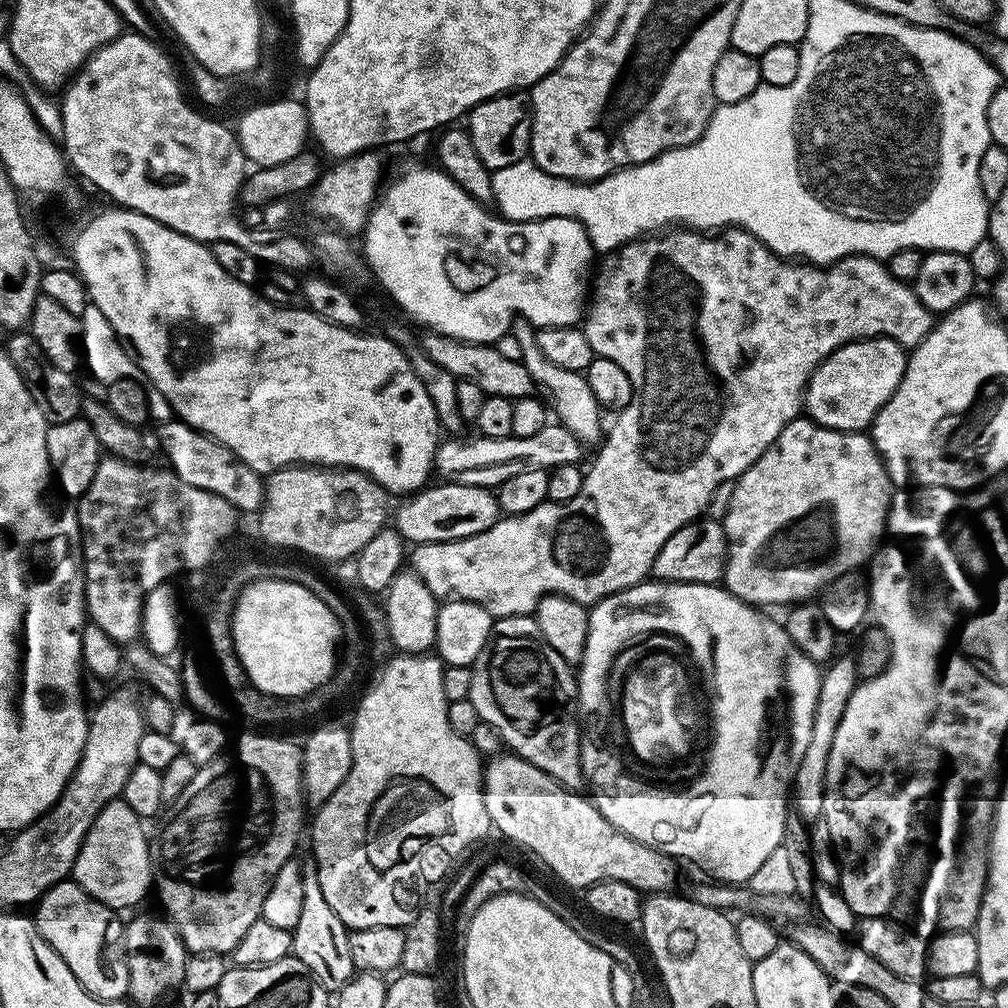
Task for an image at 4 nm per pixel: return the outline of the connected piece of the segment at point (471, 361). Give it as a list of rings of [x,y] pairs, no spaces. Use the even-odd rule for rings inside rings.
[[[431,330],[425,331],[423,334],[425,336],[424,340],[422,336],[422,347],[424,353],[430,358],[430,362],[442,366],[442,370],[455,376],[457,381],[469,380],[474,382],[474,386],[481,388],[485,396],[501,396],[510,398],[512,401],[533,395],[534,385],[526,366],[520,361],[506,358],[505,355],[498,352],[495,346],[471,344],[465,340],[450,338]]]

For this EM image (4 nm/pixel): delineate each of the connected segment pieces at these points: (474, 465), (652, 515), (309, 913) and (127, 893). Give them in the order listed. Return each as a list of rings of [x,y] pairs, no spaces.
[[[549,422],[545,428],[538,430],[530,438],[518,438],[510,435],[506,438],[486,438],[477,435],[476,440],[456,440],[460,438],[444,438],[436,448],[436,462],[434,472],[441,481],[449,484],[465,484],[466,486],[478,486],[479,488],[495,489],[506,478],[514,478],[514,474],[522,474],[522,470],[551,470],[567,464],[580,464],[580,451],[582,445],[570,430],[566,430],[558,422]]]
[[[729,226],[715,234],[705,234],[700,230],[668,230],[663,234],[648,234],[639,240],[623,244],[616,251],[607,253],[601,260],[604,261],[601,264],[599,261],[582,327],[595,355],[610,358],[610,362],[618,362],[618,366],[626,370],[626,378],[630,378],[632,387],[630,406],[623,408],[613,419],[616,421],[613,422],[612,429],[609,432],[607,429],[606,439],[599,445],[600,453],[593,458],[592,465],[587,465],[582,490],[578,490],[578,494],[574,494],[570,502],[545,502],[526,514],[504,516],[497,520],[494,526],[482,530],[482,534],[450,542],[418,544],[411,549],[411,571],[422,578],[422,582],[432,591],[437,601],[469,600],[485,608],[494,618],[526,616],[535,613],[538,602],[544,596],[565,596],[579,604],[591,606],[610,594],[622,591],[623,588],[631,588],[632,585],[641,583],[651,573],[654,558],[658,558],[658,550],[662,550],[666,538],[670,538],[670,534],[682,530],[682,526],[697,519],[703,513],[700,511],[711,502],[712,495],[719,490],[720,483],[723,480],[735,481],[736,477],[743,474],[772,445],[774,438],[782,434],[788,423],[797,419],[798,405],[801,403],[804,389],[808,386],[808,379],[814,374],[816,367],[828,359],[831,352],[836,352],[843,344],[850,344],[853,340],[873,336],[889,336],[904,349],[911,350],[926,339],[934,323],[934,313],[922,306],[916,296],[915,287],[911,283],[894,278],[883,259],[875,256],[847,256],[835,260],[827,267],[793,262],[771,252],[758,237],[744,228]]]
[[[315,867],[304,868],[302,914],[298,918],[298,926],[292,929],[291,934],[291,955],[298,957],[308,967],[310,974],[329,994],[339,993],[356,972],[347,941],[349,929],[345,928],[338,914],[330,910],[330,902],[326,902],[326,897],[322,895],[322,886],[318,886]]]
[[[117,798],[111,800],[111,802],[103,808],[103,810],[98,814],[98,818],[94,818],[94,822],[90,826],[90,830],[84,835],[84,841],[78,850],[78,858],[74,862],[70,876],[71,879],[75,880],[76,883],[80,885],[82,891],[89,892],[95,900],[102,902],[105,906],[107,906],[107,908],[113,910],[119,910],[119,908],[132,908],[135,904],[143,902],[144,895],[146,895],[147,892],[151,893],[153,891],[154,865],[152,863],[152,854],[150,851],[150,836],[147,836],[147,834],[144,833],[144,824],[145,821],[138,814],[134,814],[134,810],[130,810],[130,806],[125,800],[123,800],[123,798]]]

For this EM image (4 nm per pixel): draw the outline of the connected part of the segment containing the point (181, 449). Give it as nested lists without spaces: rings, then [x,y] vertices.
[[[173,418],[157,425],[158,442],[168,458],[169,467],[182,482],[190,482],[190,486],[198,486],[198,490],[210,490],[210,494],[218,494],[218,498],[226,498],[235,506],[237,513],[259,513],[264,504],[264,480],[261,473],[255,472],[246,462],[242,462],[222,442],[210,438],[205,432],[198,431],[186,421]]]

